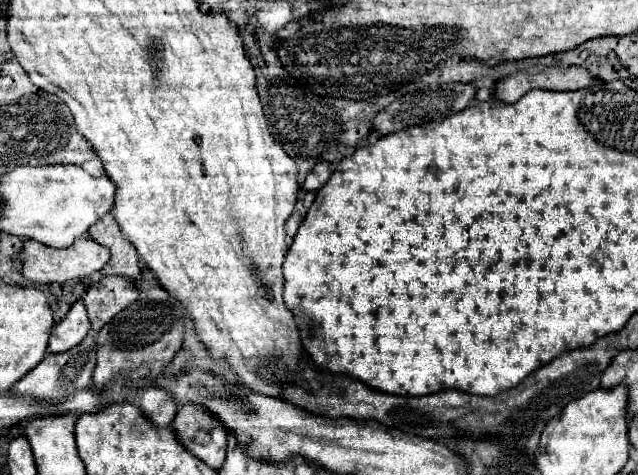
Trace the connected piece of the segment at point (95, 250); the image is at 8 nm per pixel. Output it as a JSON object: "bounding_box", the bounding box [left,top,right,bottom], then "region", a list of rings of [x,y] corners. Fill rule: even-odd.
{"bounding_box":[23,238,109,284],"region":[[[77,238],[73,242],[73,246],[65,248],[65,250],[53,250],[47,246],[41,246],[33,240],[25,240],[23,242],[23,276],[29,282],[37,282],[37,284],[65,284],[67,280],[81,280],[81,278],[91,278],[95,272],[99,272],[103,268],[103,264],[109,260],[109,250],[105,246],[101,246],[99,242],[95,242],[93,238]]]}

